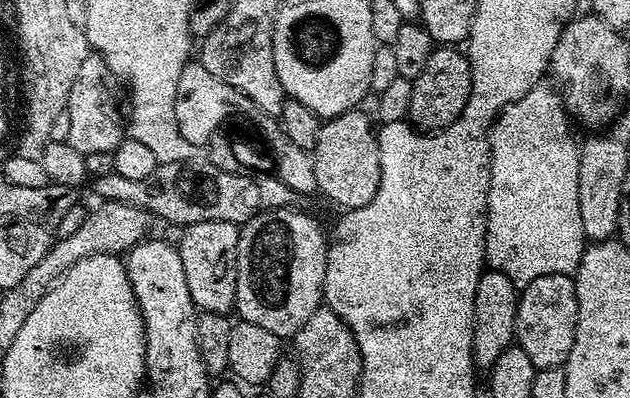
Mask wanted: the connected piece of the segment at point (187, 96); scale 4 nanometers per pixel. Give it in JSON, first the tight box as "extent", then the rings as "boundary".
{"extent":[174,62,317,196],"boundary":[[[189,62],[182,70],[182,78],[178,78],[178,94],[174,102],[174,118],[178,122],[178,130],[182,130],[182,138],[197,145],[207,142],[229,119],[228,112],[241,112],[242,115],[256,120],[257,126],[260,127],[259,135],[272,153],[274,175],[286,182],[292,193],[300,195],[301,192],[302,195],[308,196],[311,192],[317,191],[310,153],[302,150],[302,146],[297,146],[295,142],[290,142],[290,138],[286,138],[286,134],[280,128],[279,119],[260,111],[260,107],[250,102],[250,98],[242,94],[240,89],[222,82],[222,78],[214,78],[214,74],[206,70],[206,66],[198,62]]]}

